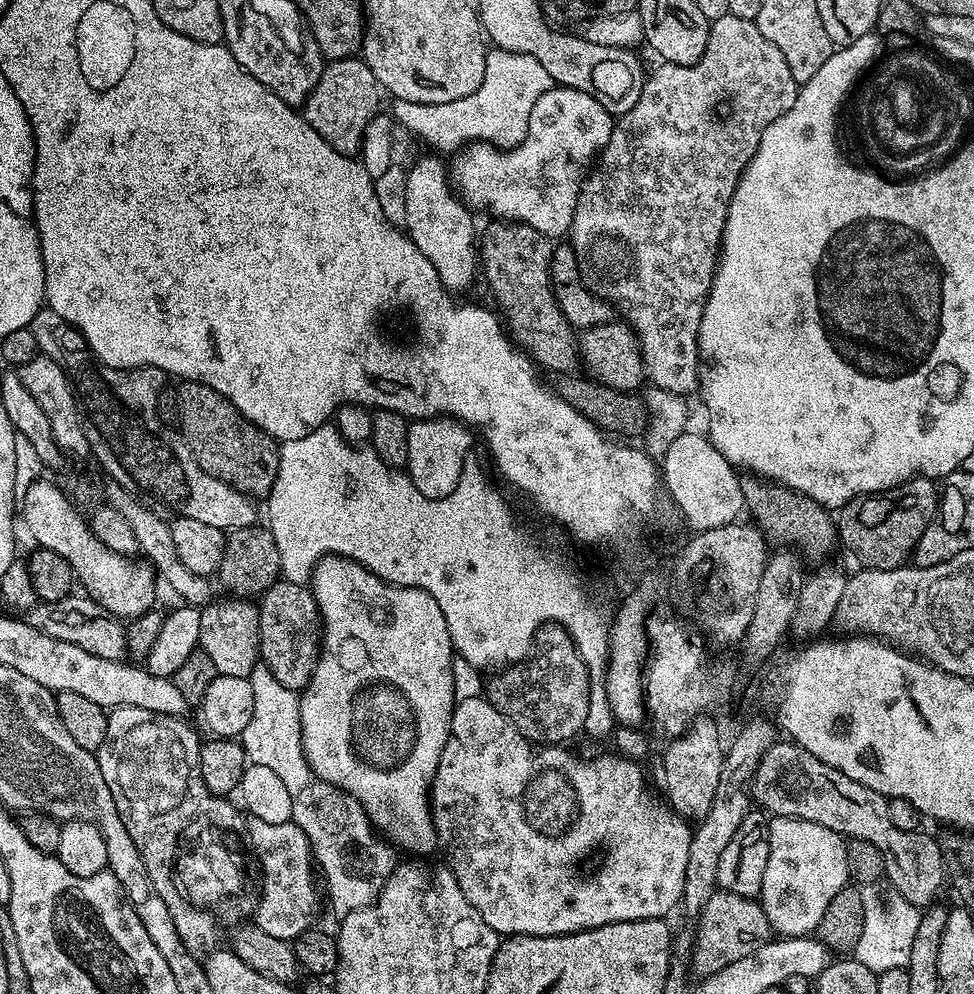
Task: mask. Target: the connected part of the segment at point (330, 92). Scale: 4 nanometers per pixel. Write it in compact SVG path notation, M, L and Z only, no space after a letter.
M347 56L341 60L328 60L324 73L318 78L318 86L314 86L302 105L302 115L325 142L334 146L334 150L344 156L356 156L361 151L366 126L381 111L380 96L382 89L378 78L374 78L374 70L370 70L363 58Z

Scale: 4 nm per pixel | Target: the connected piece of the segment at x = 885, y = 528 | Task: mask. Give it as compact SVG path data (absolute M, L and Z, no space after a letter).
M913 476L904 484L896 488L888 488L885 492L871 492L868 496L859 496L839 509L836 521L836 535L841 545L852 551L852 556L866 568L874 570L894 570L905 567L909 563L916 544L926 534L926 526L936 516L936 509L940 507L940 494L935 479L927 476Z

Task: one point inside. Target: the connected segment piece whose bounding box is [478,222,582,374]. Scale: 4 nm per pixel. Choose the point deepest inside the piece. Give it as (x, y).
(515, 259)

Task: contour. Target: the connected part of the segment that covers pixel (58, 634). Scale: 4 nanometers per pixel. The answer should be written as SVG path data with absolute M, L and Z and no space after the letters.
M70 594L65 600L40 602L27 613L26 619L38 630L50 634L50 638L58 638L62 642L74 642L74 646L82 646L90 654L98 654L98 658L110 658L123 661L128 653L128 640L125 625L119 616L113 616L100 604L84 594Z

